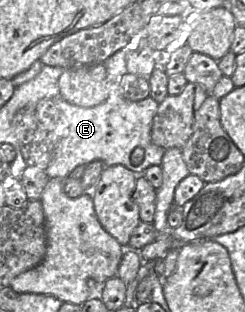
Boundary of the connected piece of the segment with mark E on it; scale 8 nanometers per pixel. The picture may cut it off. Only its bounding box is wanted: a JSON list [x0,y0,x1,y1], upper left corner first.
[45,82,163,179]

